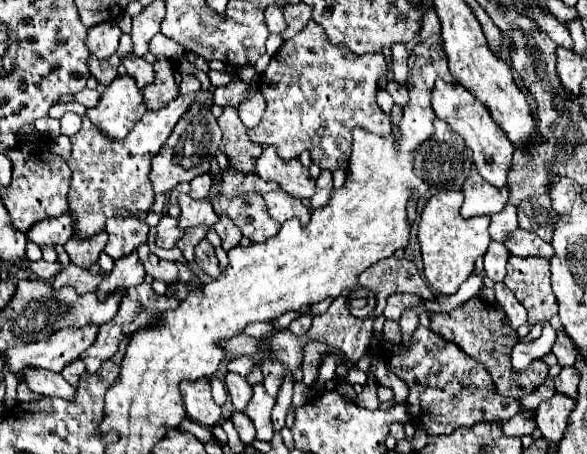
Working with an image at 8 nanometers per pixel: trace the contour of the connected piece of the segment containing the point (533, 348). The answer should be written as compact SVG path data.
M551 325L543 327L543 335L535 341L519 341L519 345L515 345L515 349L511 351L511 365L513 371L525 371L525 367L531 365L531 361L547 355L551 351L551 345L555 341L555 329Z

